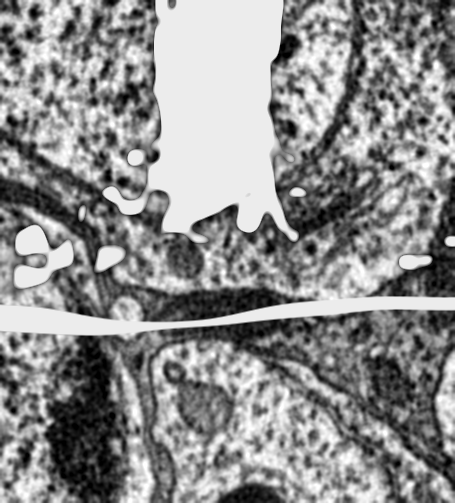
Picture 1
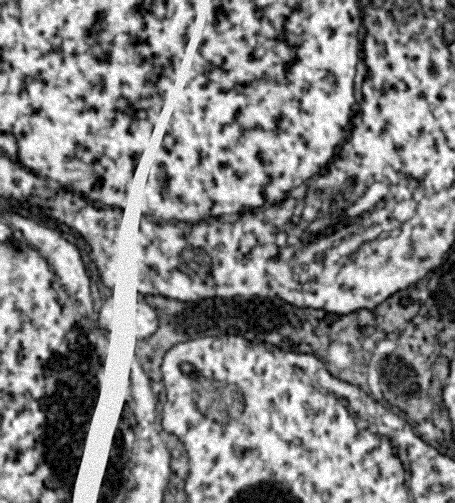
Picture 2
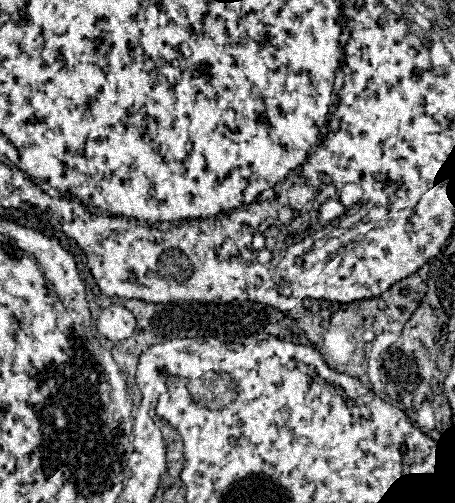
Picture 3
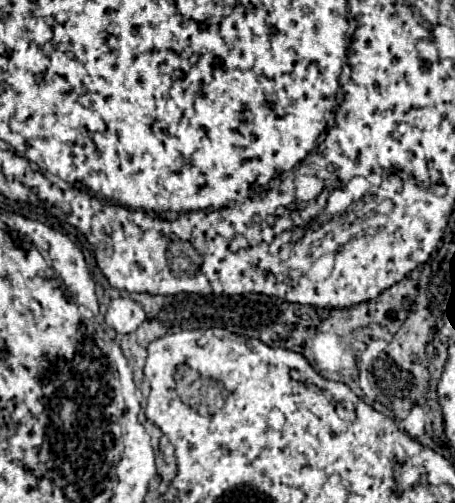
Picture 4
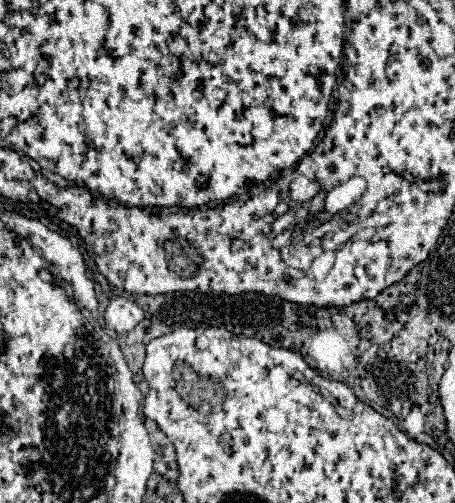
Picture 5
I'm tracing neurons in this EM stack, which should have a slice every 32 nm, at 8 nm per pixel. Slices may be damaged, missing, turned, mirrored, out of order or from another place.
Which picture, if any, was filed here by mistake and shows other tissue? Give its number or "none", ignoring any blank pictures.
none

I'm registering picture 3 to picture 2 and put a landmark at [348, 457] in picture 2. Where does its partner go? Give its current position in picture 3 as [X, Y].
[342, 446]

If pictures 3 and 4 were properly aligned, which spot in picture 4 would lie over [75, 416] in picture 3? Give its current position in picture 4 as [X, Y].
[84, 409]

